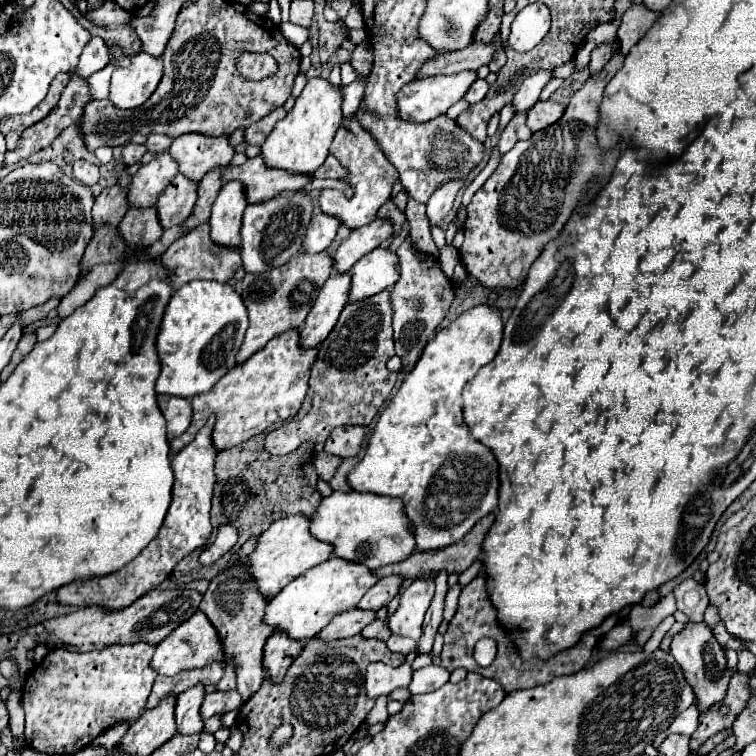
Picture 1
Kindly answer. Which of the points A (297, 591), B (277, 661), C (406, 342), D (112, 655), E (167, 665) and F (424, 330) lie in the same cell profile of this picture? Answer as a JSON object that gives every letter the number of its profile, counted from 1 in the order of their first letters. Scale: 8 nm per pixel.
{"A":1,"B":2,"C":3,"D":4,"E":5,"F":3}

